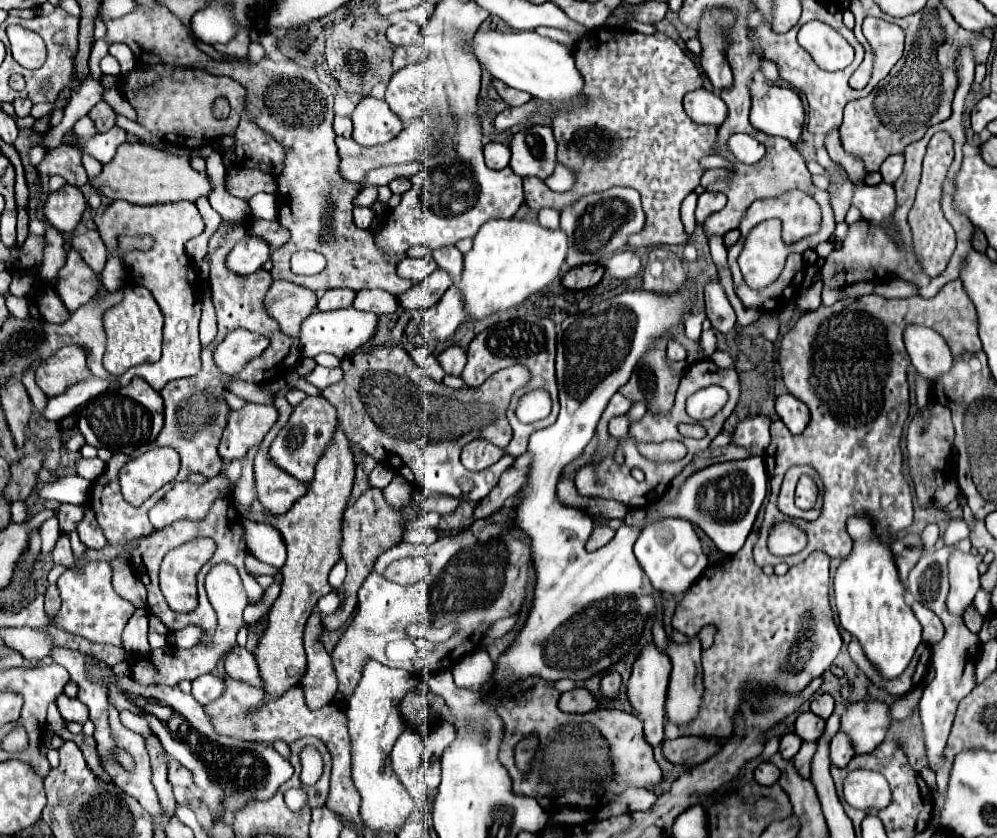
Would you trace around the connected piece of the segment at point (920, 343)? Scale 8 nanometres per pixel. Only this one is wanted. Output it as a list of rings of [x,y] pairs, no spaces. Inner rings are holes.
[[[909,326],[905,330],[905,346],[915,370],[927,380],[929,386],[937,382],[939,376],[947,374],[953,366],[953,358],[945,340],[923,326]]]

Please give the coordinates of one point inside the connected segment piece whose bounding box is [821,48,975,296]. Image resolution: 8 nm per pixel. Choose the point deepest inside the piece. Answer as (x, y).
(868, 252)

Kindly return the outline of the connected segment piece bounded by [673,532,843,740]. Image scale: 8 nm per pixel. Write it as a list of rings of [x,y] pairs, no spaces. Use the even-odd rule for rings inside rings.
[[[757,532],[739,550],[739,556],[727,556],[725,564],[709,566],[707,574],[701,576],[691,590],[679,602],[673,626],[695,636],[703,626],[715,626],[715,642],[709,650],[703,650],[703,678],[705,694],[699,716],[681,728],[683,736],[701,736],[727,740],[735,732],[735,714],[739,712],[747,690],[779,690],[783,694],[799,694],[813,678],[821,676],[835,660],[841,650],[841,636],[833,622],[833,612],[829,600],[830,561],[827,554],[813,552],[805,562],[789,568],[785,576],[765,576],[763,570],[753,562],[751,548],[757,540]]]

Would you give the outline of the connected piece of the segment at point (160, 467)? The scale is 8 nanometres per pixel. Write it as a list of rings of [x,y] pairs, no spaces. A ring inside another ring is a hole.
[[[153,448],[153,450],[145,452],[143,456],[129,460],[121,468],[121,472],[119,472],[121,492],[127,502],[140,506],[147,500],[147,496],[151,496],[155,490],[159,490],[163,486],[163,482],[171,482],[177,476],[177,472],[179,472],[179,454],[173,448]]]

